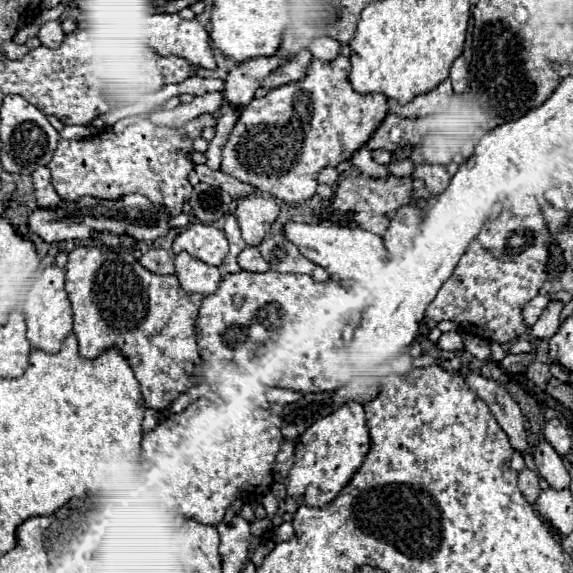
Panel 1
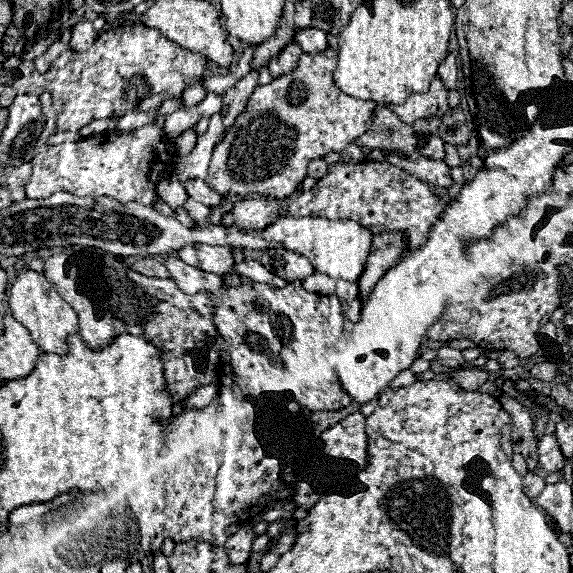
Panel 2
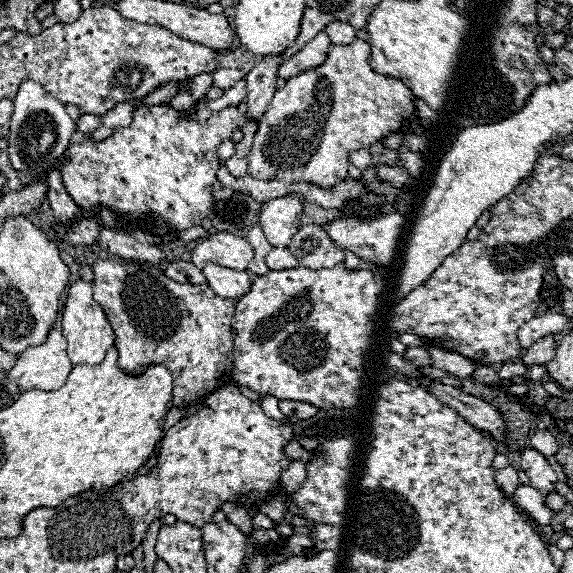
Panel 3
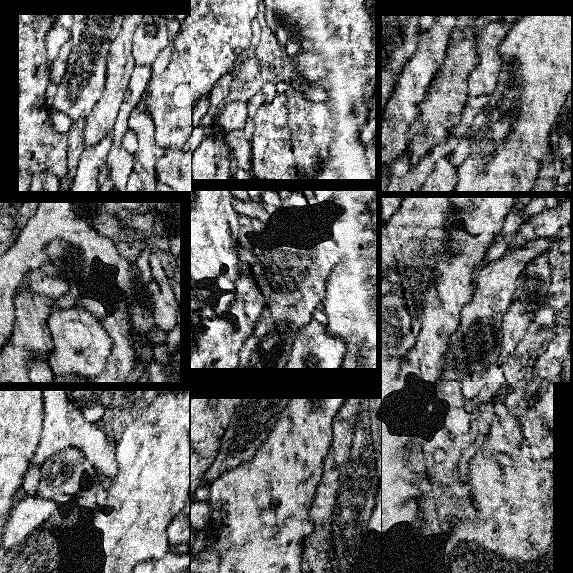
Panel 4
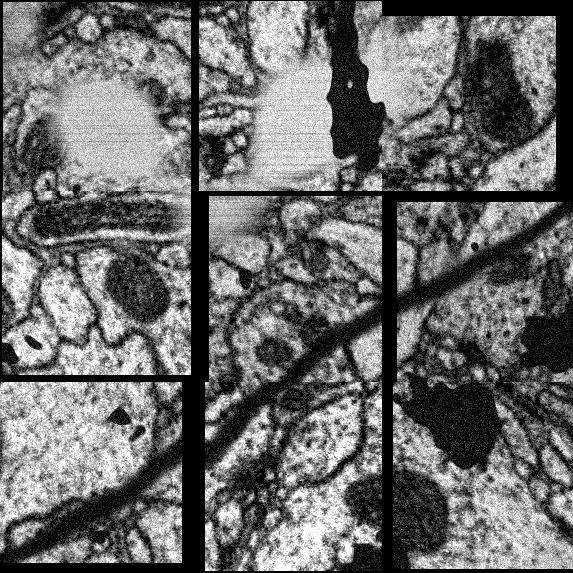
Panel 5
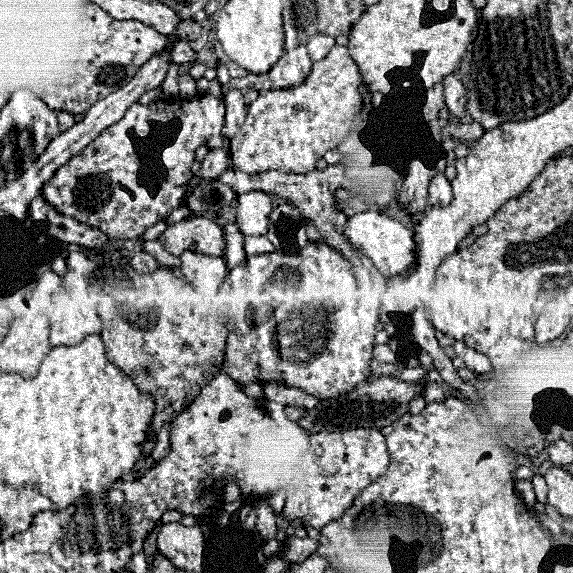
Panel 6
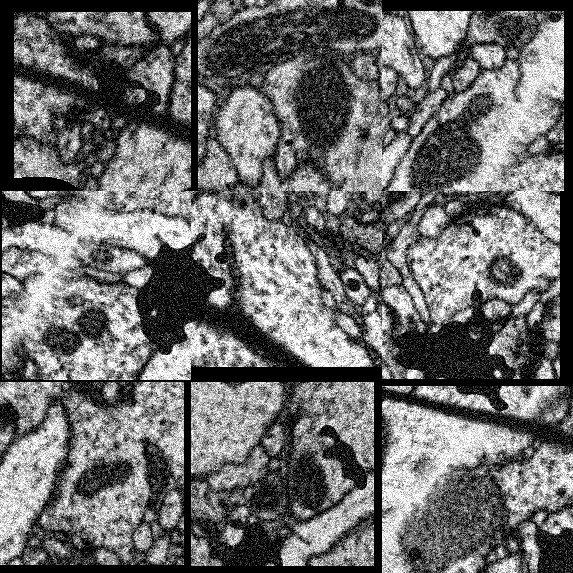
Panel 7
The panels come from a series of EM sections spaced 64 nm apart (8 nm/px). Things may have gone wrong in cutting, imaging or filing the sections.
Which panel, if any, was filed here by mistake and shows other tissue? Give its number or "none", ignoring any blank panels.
4

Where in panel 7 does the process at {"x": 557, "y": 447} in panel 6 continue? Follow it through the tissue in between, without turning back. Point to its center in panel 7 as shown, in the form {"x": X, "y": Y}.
{"x": 369, "y": 269}

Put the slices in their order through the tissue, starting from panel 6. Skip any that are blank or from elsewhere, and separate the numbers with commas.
6, 3, 1, 5, 2, 7

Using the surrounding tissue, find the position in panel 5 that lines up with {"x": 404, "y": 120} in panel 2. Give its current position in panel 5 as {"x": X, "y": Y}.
{"x": 405, "y": 141}

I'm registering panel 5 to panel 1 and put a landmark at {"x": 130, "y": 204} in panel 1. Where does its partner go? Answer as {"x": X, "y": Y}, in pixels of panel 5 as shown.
{"x": 144, "y": 203}

